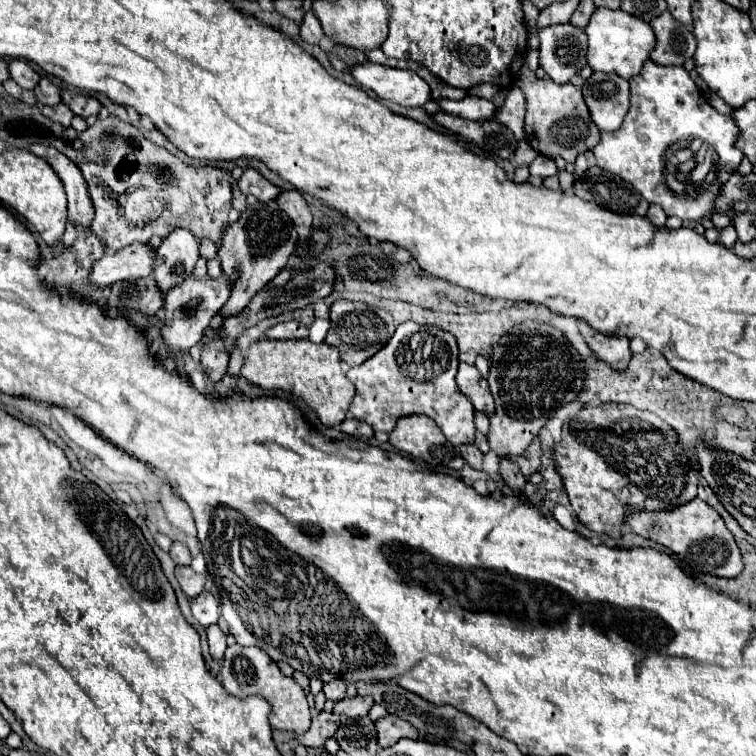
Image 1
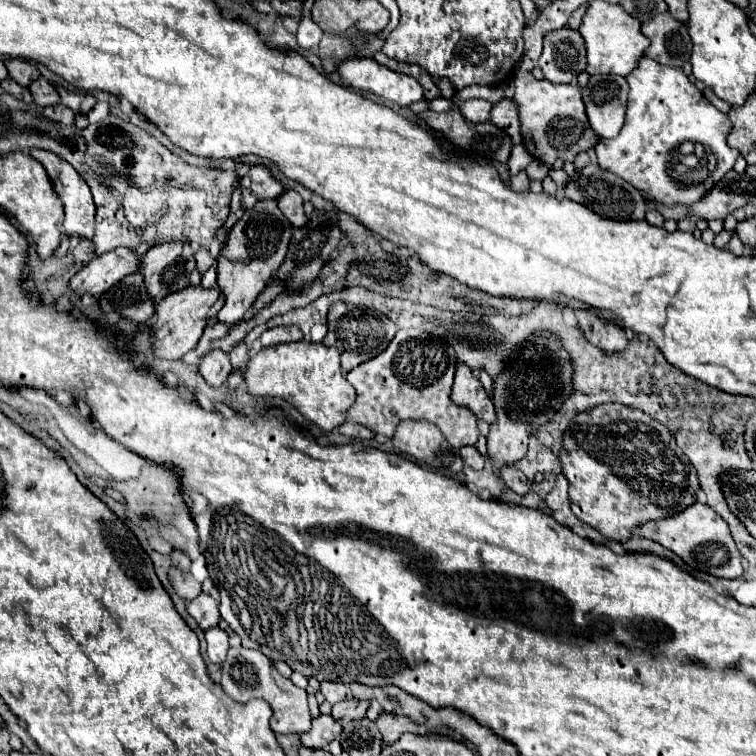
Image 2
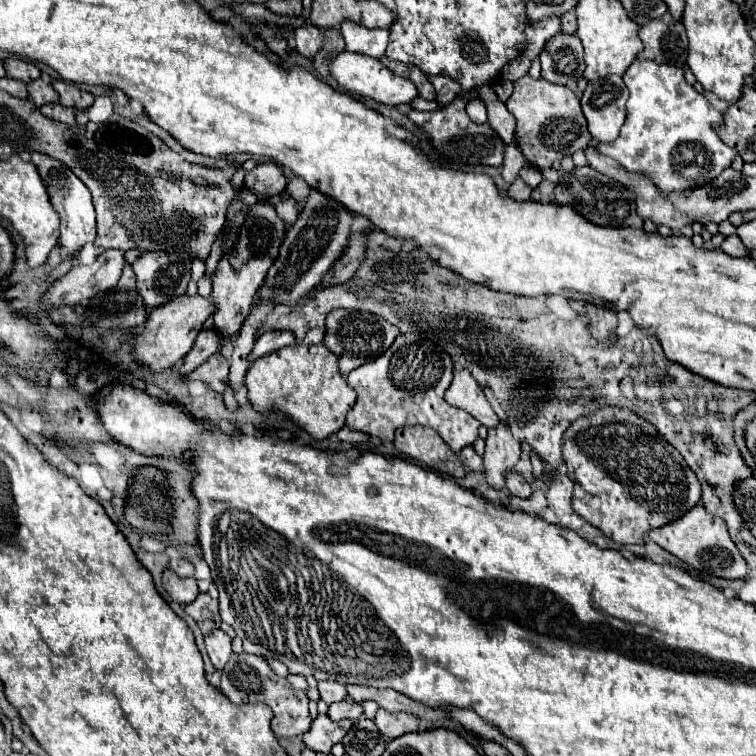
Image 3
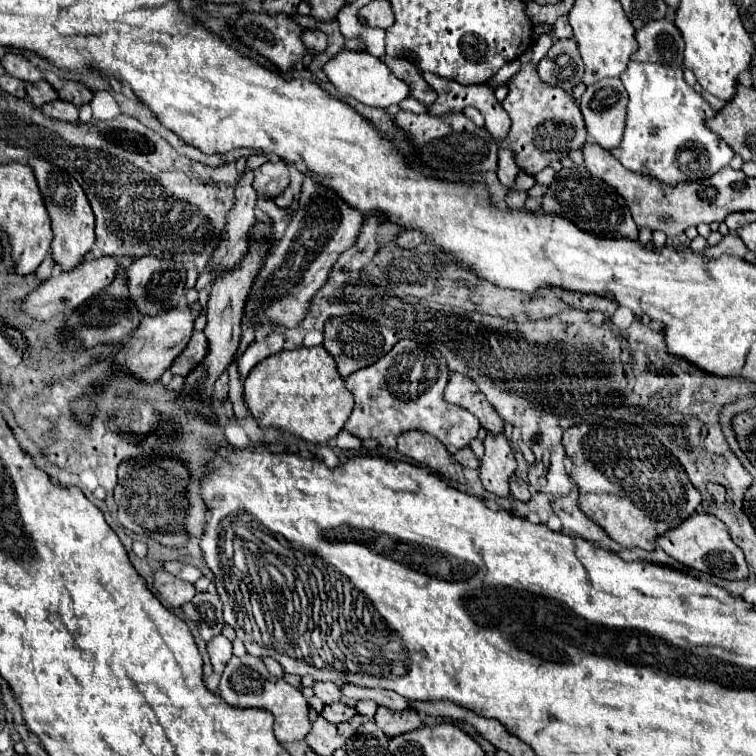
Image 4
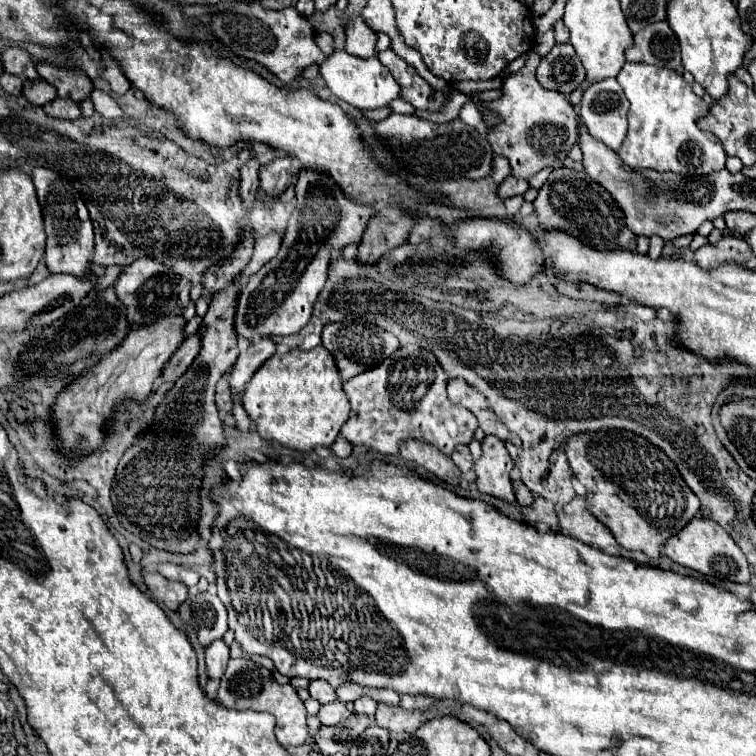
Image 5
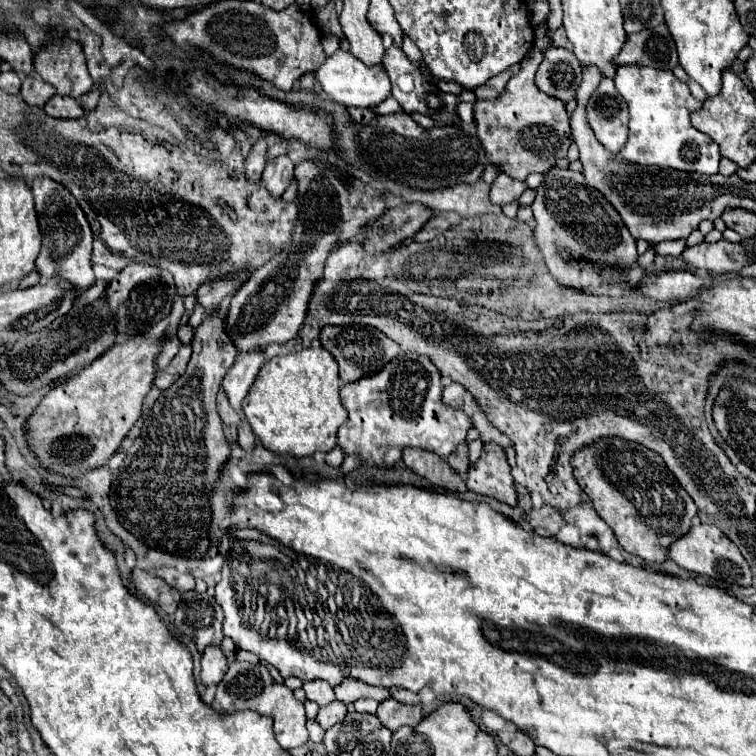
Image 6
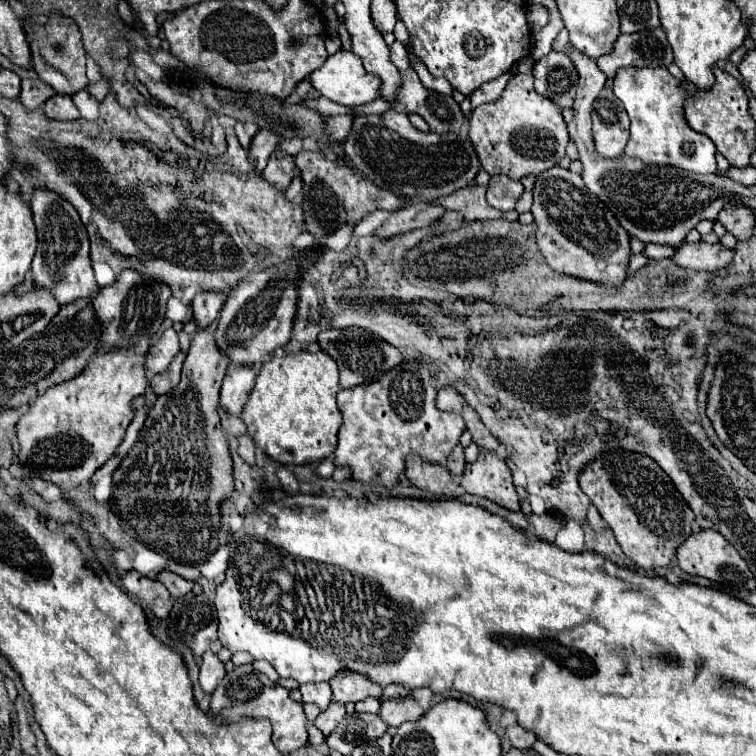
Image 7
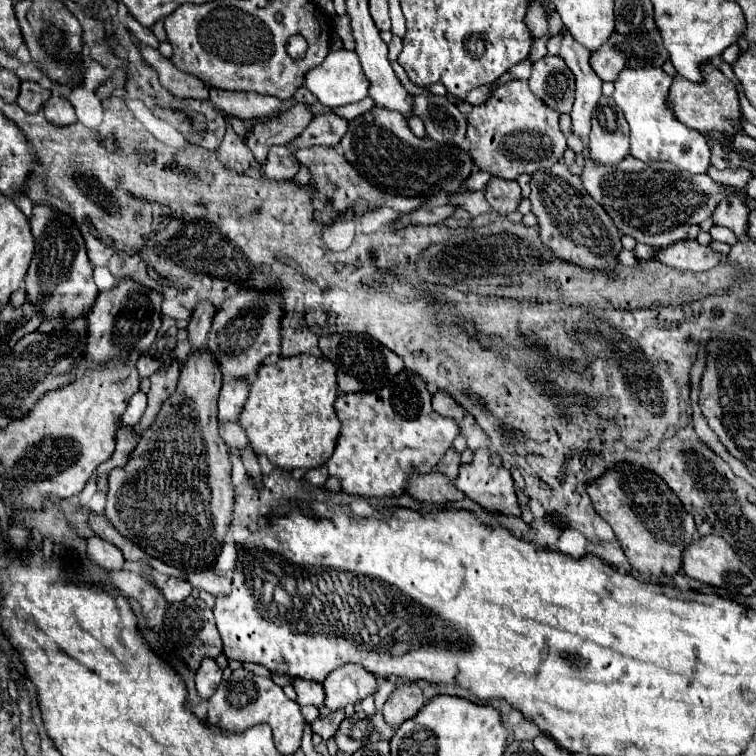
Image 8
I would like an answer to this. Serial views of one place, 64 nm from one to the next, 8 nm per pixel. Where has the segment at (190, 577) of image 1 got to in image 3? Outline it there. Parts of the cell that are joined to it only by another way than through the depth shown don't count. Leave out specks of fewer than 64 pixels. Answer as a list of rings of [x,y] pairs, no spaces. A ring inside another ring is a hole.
[[[170,568],[164,570],[162,582],[164,582],[164,588],[170,594],[170,598],[176,600],[176,602],[180,602],[180,604],[190,604],[200,594],[198,584],[196,584],[194,578],[180,578]]]

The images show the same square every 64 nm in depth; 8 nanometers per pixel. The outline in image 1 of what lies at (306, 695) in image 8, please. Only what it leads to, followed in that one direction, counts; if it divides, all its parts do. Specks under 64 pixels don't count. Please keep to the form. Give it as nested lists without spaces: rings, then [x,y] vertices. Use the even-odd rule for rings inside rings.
[[[338,678],[338,680],[334,680],[334,682],[324,684],[324,690],[322,690],[322,692],[326,694],[326,698],[328,698],[328,700],[338,702],[338,700],[342,700],[342,698],[346,696],[346,684]]]

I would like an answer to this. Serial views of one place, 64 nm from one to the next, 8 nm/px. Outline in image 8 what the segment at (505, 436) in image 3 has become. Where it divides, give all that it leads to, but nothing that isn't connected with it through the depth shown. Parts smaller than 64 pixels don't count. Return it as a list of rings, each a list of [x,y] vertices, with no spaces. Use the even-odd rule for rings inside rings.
[[[476,450],[474,460],[470,464],[462,464],[460,466],[460,476],[456,480],[458,488],[472,500],[476,500],[478,504],[482,504],[484,508],[492,510],[492,512],[502,512],[506,510],[506,514],[512,516],[520,516],[520,508],[518,508],[518,500],[516,500],[516,490],[514,490],[514,480],[510,476],[510,472],[502,466],[502,460],[498,454],[490,452],[490,450]]]

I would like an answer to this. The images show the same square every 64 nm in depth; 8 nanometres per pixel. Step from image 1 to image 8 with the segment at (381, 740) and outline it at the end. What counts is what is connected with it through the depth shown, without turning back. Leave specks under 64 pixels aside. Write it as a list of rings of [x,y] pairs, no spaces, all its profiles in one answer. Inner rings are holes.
[[[400,684],[396,692],[386,700],[382,708],[382,716],[392,728],[398,728],[404,720],[414,718],[422,710],[422,706],[424,706],[424,696],[420,686]]]

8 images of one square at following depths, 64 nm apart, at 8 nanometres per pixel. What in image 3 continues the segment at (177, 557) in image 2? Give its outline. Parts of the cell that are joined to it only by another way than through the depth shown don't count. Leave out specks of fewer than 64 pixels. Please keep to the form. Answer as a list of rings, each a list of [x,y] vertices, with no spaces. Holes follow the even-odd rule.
[[[172,558],[168,566],[170,566],[178,576],[192,576],[192,574],[194,574],[194,566],[192,566],[188,560],[184,560],[184,558]]]

